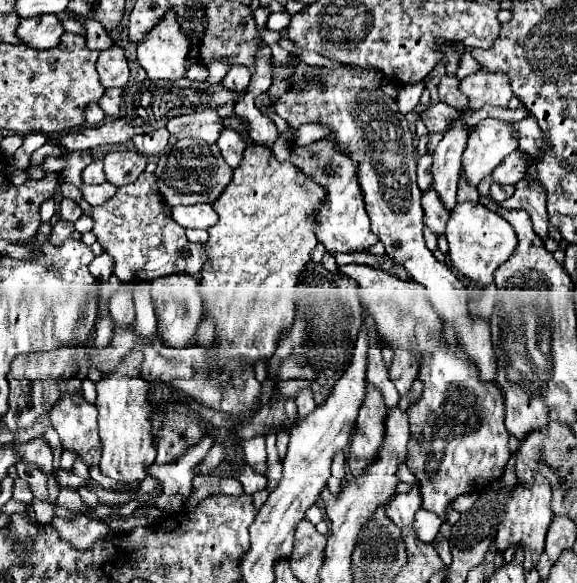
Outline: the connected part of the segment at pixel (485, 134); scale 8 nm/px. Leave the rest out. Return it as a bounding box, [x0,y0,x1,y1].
[462,119,518,185]

